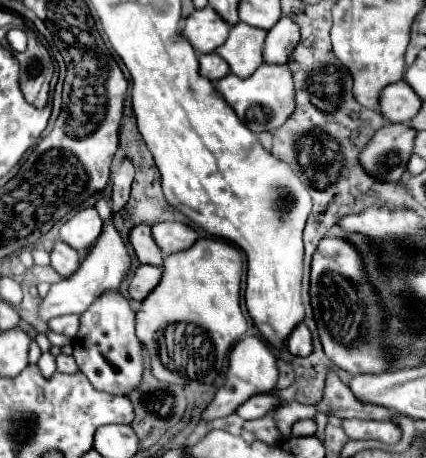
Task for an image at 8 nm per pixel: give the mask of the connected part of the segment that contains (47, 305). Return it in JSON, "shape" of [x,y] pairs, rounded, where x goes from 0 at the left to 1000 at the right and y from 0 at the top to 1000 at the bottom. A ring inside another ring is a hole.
{"shape":[[[239,430],[225,443],[225,461],[239,478],[239,513],[230,517],[221,539],[197,561],[188,587],[169,605],[146,609],[141,618],[127,618],[117,627],[117,640],[103,648],[103,657],[94,666],[94,692],[103,701],[113,701],[122,692],[136,692],[136,688],[202,679],[202,670],[211,670],[211,662],[221,662],[221,653],[230,653],[230,644],[239,644],[249,635],[277,635],[286,614],[300,605],[300,596],[310,587],[310,561],[305,561],[282,509],[263,491],[263,461],[258,461],[254,434]]]}

